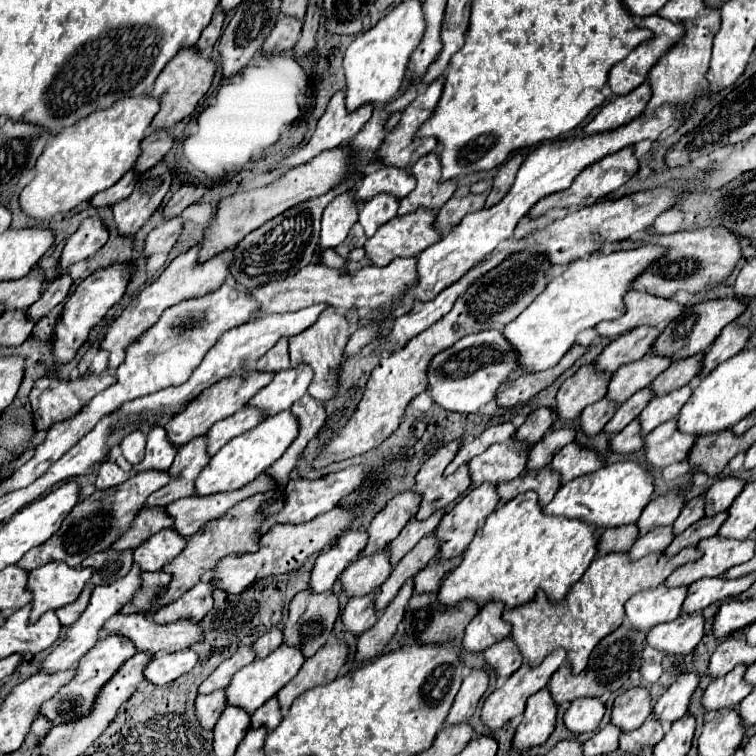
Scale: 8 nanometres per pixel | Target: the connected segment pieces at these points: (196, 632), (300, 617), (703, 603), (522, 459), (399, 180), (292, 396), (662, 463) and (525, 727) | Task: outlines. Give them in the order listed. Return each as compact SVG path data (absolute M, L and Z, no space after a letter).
M139 613L115 615L115 619L107 621L107 627L103 627L103 635L99 639L113 633L131 639L137 651L151 651L151 655L181 651L193 643L203 641L199 623L177 621L169 625L155 625L151 617Z
M303 589L293 597L293 601L289 605L289 617L287 617L287 623L283 629L285 641L293 647L299 647L305 657L311 657L317 653L319 647L323 647L327 643L337 615L339 615L339 599L335 593L315 595L315 593L311 593L311 589Z
M743 575L743 579L699 579L699 583L691 583L687 599L683 603L683 611L695 613L703 611L707 605L719 601L719 599L731 599L739 593L747 591L755 581L755 575Z
M509 439L505 443L491 445L485 453L481 453L469 461L473 485L477 487L485 481L497 485L501 481L519 477L519 473L523 473L527 467L529 451L531 451L531 447L519 439Z
M379 167L377 171L367 171L357 189L353 191L353 197L357 203L363 203L379 193L395 195L397 199L403 199L415 189L415 179L407 175L405 169L397 167Z
M295 367L279 371L269 385L265 385L257 395L249 399L249 407L263 413L263 419L277 415L279 411L291 409L291 405L307 393L311 383L311 367Z
M667 421L645 435L645 455L655 469L663 469L671 463L683 461L687 451L695 445L697 435L683 435L677 429L677 421Z
M541 689L531 699L527 699L527 707L523 713L523 721L517 727L513 747L529 749L533 745L541 745L553 733L557 723L557 705L549 693L549 689Z

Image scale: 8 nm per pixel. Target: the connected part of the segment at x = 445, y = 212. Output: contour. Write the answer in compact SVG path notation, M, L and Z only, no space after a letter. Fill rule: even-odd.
M465 195L465 197L451 197L437 213L435 229L441 235L447 235L467 213L479 211L485 207L485 195Z

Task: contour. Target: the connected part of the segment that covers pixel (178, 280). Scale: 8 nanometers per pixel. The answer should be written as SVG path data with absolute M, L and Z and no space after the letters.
M195 245L193 249L189 249L187 253L175 257L171 261L171 265L161 273L161 277L157 281L153 281L151 285L147 285L125 309L123 313L113 319L109 323L109 329L103 337L103 341L99 343L99 349L105 349L109 351L109 369L117 369L123 359L125 359L125 347L127 343L133 343L133 339L137 339L141 335L141 331L147 331L147 327L151 327L159 315L183 301L183 299L191 299L191 297L199 297L199 295L205 295L207 291L213 291L217 287L221 287L221 283L225 281L225 277L229 275L229 263L231 263L231 251L225 251L221 255L215 255L213 259L197 265L197 253L199 253L199 245Z

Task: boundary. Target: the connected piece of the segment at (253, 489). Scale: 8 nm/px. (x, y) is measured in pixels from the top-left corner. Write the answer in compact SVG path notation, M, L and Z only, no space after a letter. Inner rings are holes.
M261 473L255 481L247 483L245 487L229 493L215 493L209 497L185 497L177 499L167 505L167 515L173 519L173 529L179 531L179 535L191 537L199 527L203 527L207 521L221 517L229 507L235 503L255 495L275 489L275 479L269 479L265 473Z

